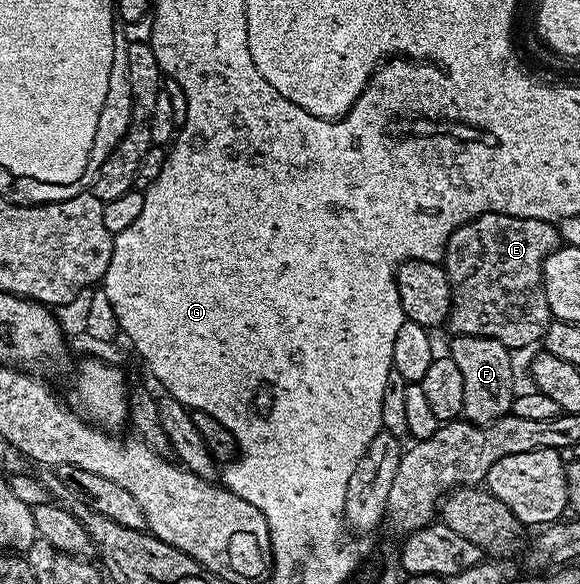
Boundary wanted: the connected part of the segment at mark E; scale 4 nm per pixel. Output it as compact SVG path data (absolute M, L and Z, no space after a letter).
M480 214L477 218L463 222L444 245L442 255L442 265L452 289L452 307L448 313L447 329L452 329L453 335L493 338L512 352L517 352L523 346L532 346L535 342L537 345L543 339L552 318L544 291L544 261L561 244L559 229L540 216Z

